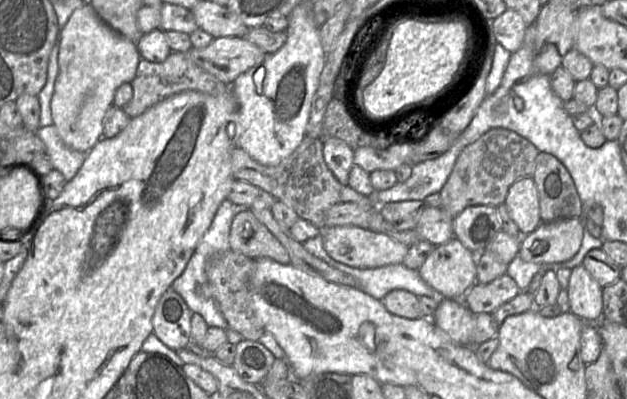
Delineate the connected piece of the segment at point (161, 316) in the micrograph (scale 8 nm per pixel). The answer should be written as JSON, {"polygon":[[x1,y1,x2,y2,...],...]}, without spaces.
{"polygon":[[172,288,159,299,153,315,153,334,172,350,186,348,191,336,192,312]]}

